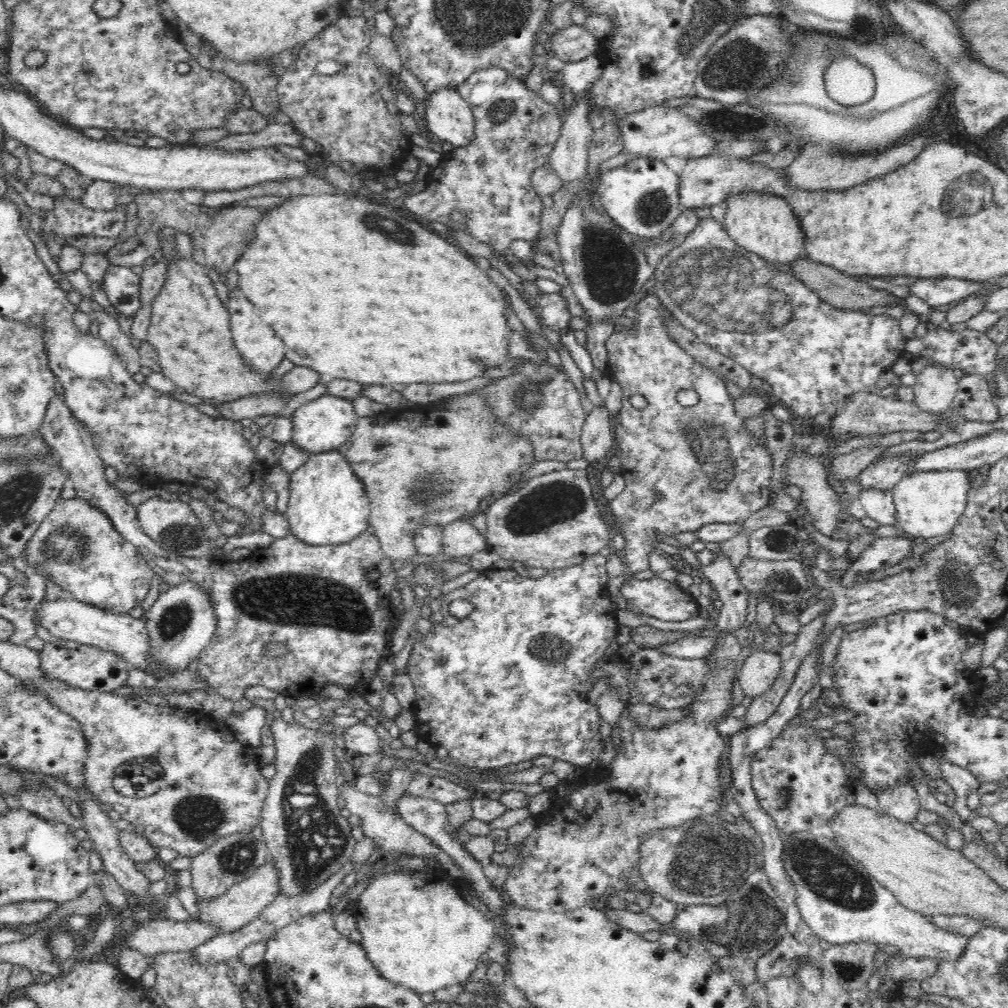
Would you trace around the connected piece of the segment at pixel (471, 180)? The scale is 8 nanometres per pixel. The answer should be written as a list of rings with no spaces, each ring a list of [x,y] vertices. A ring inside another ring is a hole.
[[[484,68],[484,70],[476,70],[472,72],[472,76],[458,88],[460,96],[470,104],[474,115],[474,126],[475,126],[475,140],[466,147],[454,148],[451,152],[445,154],[445,158],[438,167],[432,168],[432,180],[436,182],[436,186],[426,187],[423,192],[419,194],[407,194],[402,198],[397,205],[404,214],[410,217],[421,216],[430,220],[430,222],[441,222],[446,224],[448,228],[451,229],[462,229],[462,231],[474,236],[475,239],[482,241],[482,243],[490,246],[495,250],[498,256],[504,256],[507,252],[510,252],[510,244],[514,240],[534,240],[540,232],[540,220],[541,214],[544,211],[544,204],[542,203],[541,197],[536,193],[536,190],[532,188],[532,176],[539,167],[544,167],[549,165],[550,156],[555,148],[555,143],[560,139],[561,129],[562,129],[562,116],[558,115],[561,104],[552,105],[546,101],[542,95],[538,92],[531,91],[528,89],[524,82],[514,78],[510,72],[504,70],[503,68]],[[455,210],[463,212],[466,215],[466,220],[462,224],[452,224],[450,215]]]

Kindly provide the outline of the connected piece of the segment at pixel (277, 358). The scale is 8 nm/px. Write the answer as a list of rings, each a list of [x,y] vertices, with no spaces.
[[[235,287],[229,292],[227,307],[230,313],[230,331],[232,331],[234,346],[240,351],[244,363],[252,371],[270,373],[285,358],[286,352],[282,337],[258,315],[254,309],[254,303],[250,303],[240,287]]]

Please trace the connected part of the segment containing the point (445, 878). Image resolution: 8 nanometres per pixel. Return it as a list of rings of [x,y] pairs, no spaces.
[[[442,866],[426,871],[407,868],[378,875],[367,887],[354,910],[356,928],[361,932],[360,943],[366,949],[368,959],[386,980],[404,985],[419,995],[469,980],[484,952],[490,948],[494,929],[492,923],[484,919],[484,913],[463,898],[463,881],[451,877]]]

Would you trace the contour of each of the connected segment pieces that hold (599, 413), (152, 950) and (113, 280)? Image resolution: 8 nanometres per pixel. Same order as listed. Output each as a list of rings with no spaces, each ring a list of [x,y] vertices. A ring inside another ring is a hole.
[[[595,407],[587,414],[582,428],[583,457],[592,464],[602,458],[609,458],[615,448],[613,420],[611,413],[604,407]]]
[[[148,920],[138,924],[125,938],[125,946],[141,952],[146,958],[165,952],[194,950],[220,934],[220,927],[202,921]]]
[[[111,264],[107,274],[104,276],[104,285],[102,285],[102,288],[114,308],[118,308],[125,316],[134,316],[142,308],[140,284],[141,276],[138,273],[135,274],[132,268]]]

